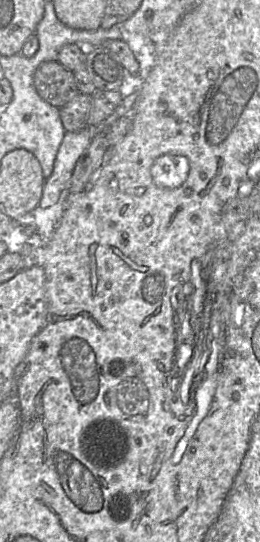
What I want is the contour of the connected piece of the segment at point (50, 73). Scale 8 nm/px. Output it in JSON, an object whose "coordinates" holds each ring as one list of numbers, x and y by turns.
{"coordinates":[[57,61,42,62,33,74,33,84,38,95,57,108,79,93,73,72]]}

